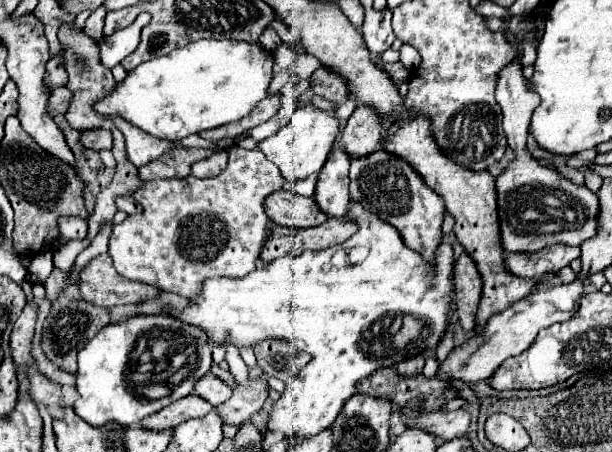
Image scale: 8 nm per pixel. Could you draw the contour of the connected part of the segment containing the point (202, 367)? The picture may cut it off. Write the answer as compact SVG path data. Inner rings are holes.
M158 314L158 316L130 316L130 320L124 320L120 324L110 324L98 332L80 352L78 352L78 372L76 372L76 390L80 398L72 404L74 412L86 420L92 426L104 426L108 422L116 422L122 428L128 428L132 424L138 424L142 418L162 410L164 406L172 404L178 398L184 398L192 392L194 384L200 376L204 376L212 366L212 350L210 344L206 344L206 336L198 332L198 328L186 328L184 324L178 324L172 316ZM142 342L142 352L150 352L154 356L154 362L158 360L158 354L172 354L182 352L186 356L186 362L182 366L182 372L176 372L168 378L166 386L170 388L170 396L158 398L158 400L146 400L130 392L124 370L130 360L130 354L136 352L138 344Z

